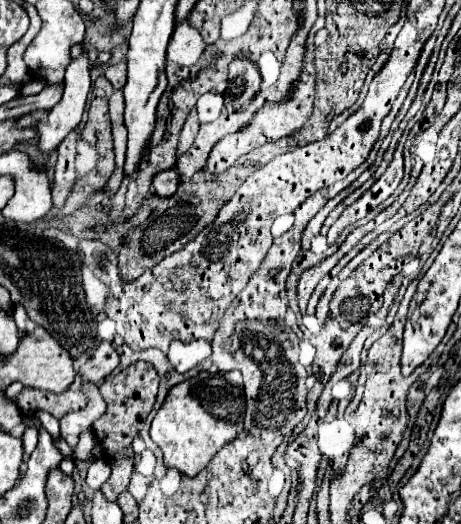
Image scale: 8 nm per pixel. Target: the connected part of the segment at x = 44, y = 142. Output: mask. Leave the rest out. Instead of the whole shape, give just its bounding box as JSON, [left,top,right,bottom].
[38,46,90,152]

